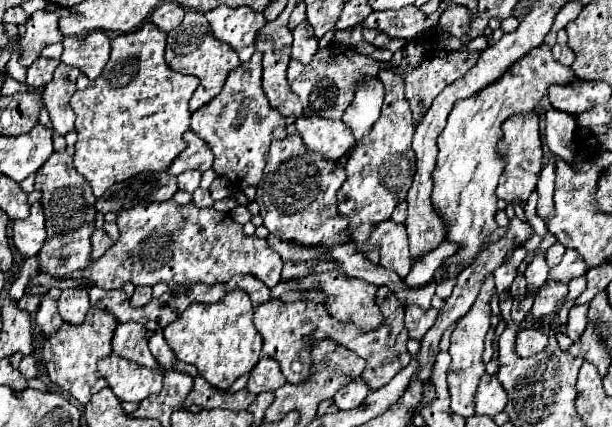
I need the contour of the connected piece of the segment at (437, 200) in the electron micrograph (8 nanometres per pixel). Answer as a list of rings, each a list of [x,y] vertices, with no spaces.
[[[543,44],[521,56],[497,82],[491,82],[475,96],[455,102],[447,118],[447,126],[437,138],[439,156],[433,172],[435,186],[431,202],[447,226],[447,240],[459,244],[461,248],[455,256],[445,260],[441,268],[475,258],[487,238],[497,230],[495,188],[505,168],[505,162],[499,158],[497,150],[497,142],[501,140],[501,124],[513,114],[533,112],[547,96],[547,88],[551,84],[571,84],[575,80],[575,72],[569,66],[553,60],[551,48]]]

